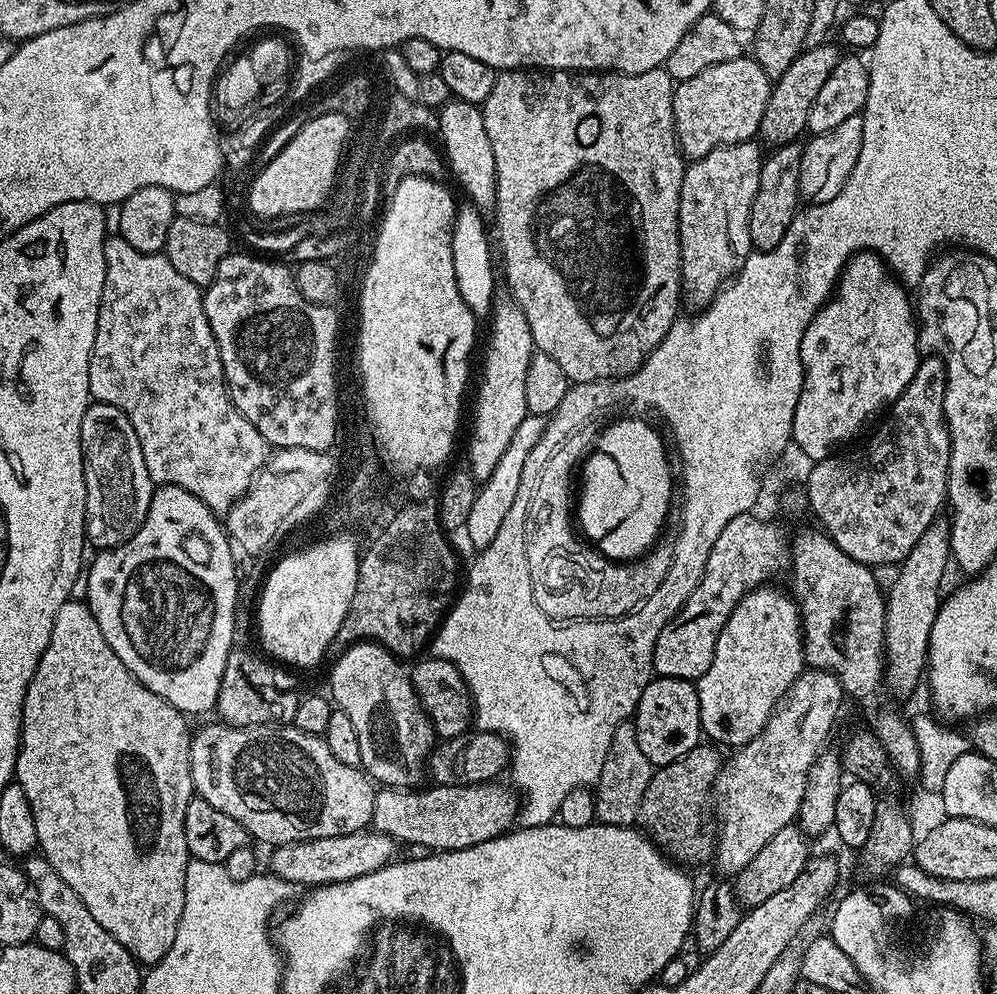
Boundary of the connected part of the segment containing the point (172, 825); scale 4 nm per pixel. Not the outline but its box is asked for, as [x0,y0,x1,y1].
[14,599,194,966]

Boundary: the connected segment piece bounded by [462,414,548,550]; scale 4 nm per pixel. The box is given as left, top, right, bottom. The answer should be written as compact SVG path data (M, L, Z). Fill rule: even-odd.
M529 414L522 422L522 426L514 430L514 438L510 438L510 443L503 451L498 466L494 466L490 478L479 485L473 506L470 507L469 517L466 518L462 529L463 535L468 535L469 542L473 544L473 549L479 550L494 542L494 534L498 534L510 506L514 506L514 498L518 498L518 486L522 486L522 466L526 461L526 454L534 450L535 443L538 442L538 438L542 438L542 430L546 430L547 425L545 417Z

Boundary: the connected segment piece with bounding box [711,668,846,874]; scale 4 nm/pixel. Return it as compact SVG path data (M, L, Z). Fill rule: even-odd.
M808 668L768 717L762 734L739 745L733 751L736 753L723 761L711 799L714 812L716 808L720 815L714 864L722 871L741 872L778 830L789 827L799 817L808 775L825 747L824 739L836 724L840 703L845 700L844 687L836 675L821 668Z

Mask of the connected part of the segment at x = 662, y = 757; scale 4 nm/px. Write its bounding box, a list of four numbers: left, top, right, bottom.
[634,676,701,766]

